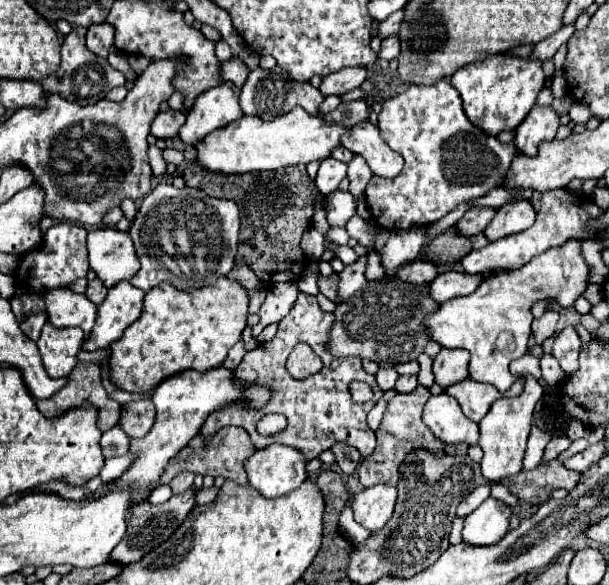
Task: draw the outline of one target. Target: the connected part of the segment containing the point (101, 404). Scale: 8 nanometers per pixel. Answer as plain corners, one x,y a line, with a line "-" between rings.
88,362
88,364
78,364
70,376
68,382
62,390
58,390
54,396
46,400
36,400
38,410
44,416
60,416
62,412
80,406
84,400
90,402
98,410
98,428
106,432
114,424
118,424
118,414
120,414
120,404
114,402
108,392
102,386
100,380
102,374
102,364
100,362

